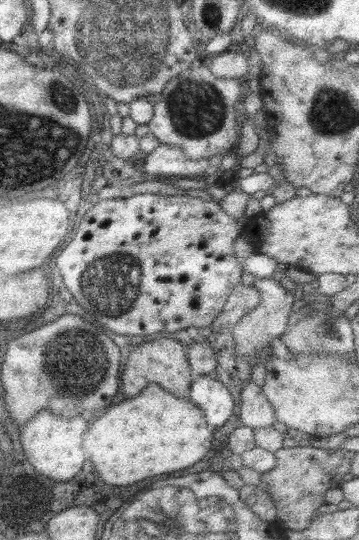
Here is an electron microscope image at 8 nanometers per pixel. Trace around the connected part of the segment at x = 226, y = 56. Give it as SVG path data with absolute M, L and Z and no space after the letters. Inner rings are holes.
M238 45L227 49L220 54L214 54L206 58L206 68L211 76L217 79L233 79L247 77L247 60L243 49Z

